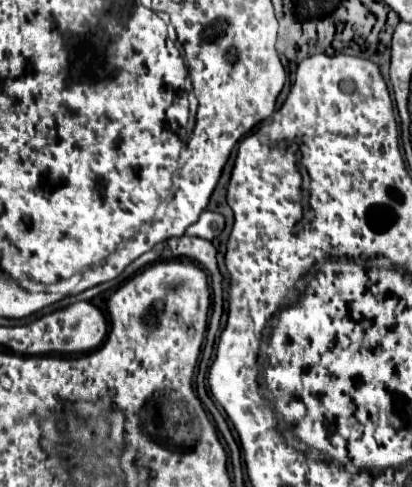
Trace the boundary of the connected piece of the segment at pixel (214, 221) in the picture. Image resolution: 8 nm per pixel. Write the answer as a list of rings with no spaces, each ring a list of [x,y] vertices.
[[[203,211],[201,217],[197,219],[197,223],[193,223],[185,235],[191,237],[201,237],[201,239],[215,239],[225,227],[225,217],[221,213],[213,213],[213,211]]]

